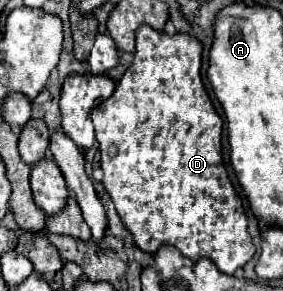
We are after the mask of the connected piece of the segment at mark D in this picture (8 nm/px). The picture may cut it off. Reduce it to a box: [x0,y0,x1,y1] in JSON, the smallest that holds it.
[91,25,255,275]

